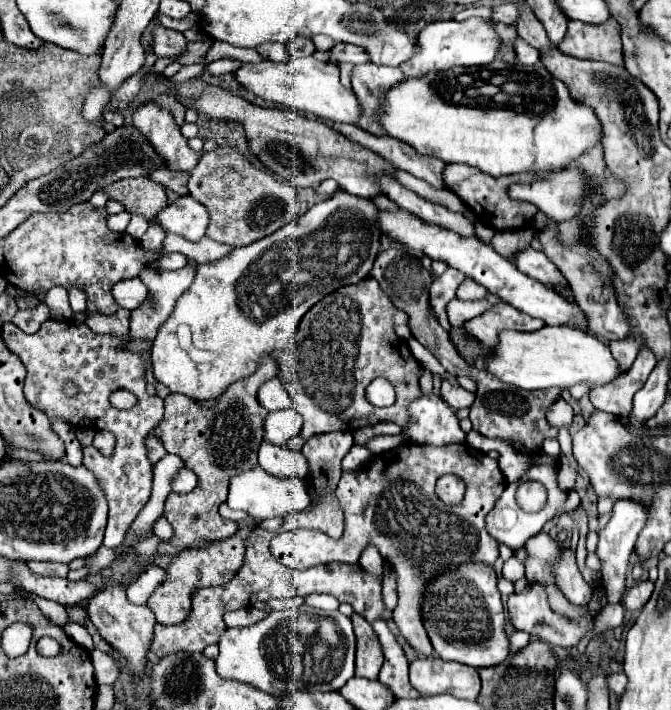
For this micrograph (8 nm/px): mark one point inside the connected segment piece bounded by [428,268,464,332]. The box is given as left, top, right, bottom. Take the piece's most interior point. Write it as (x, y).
(442, 290)

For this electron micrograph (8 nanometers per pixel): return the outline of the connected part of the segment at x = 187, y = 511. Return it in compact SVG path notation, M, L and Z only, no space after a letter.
M266 356L254 374L246 376L246 380L238 380L238 384L230 384L230 388L226 388L226 392L216 398L216 406L200 408L198 402L182 394L168 394L164 398L166 412L158 428L154 428L152 436L160 438L168 452L182 456L186 468L198 476L198 484L190 494L170 494L166 498L164 514L174 528L174 536L170 538L172 546L188 550L194 542L228 538L236 532L238 524L222 518L218 514L218 506L228 496L230 478L238 472L246 472L258 466L258 448L264 438L264 418L268 410L258 402L256 394L264 382L276 378L276 372L276 362Z

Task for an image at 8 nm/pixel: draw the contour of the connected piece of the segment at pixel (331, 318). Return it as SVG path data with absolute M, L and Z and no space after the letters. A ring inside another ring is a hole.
M366 278L358 284L342 286L340 290L332 292L330 296L314 304L310 312L306 312L294 336L294 344L296 344L294 372L290 378L284 380L284 388L292 398L294 408L302 416L302 430L300 430L302 440L308 440L314 434L334 432L334 430L354 432L362 426L372 426L376 422L396 422L398 426L406 426L406 418L408 418L406 406L420 396L418 378L422 374L408 344L404 340L400 344L400 338L394 334L394 326L406 322L408 322L406 312L392 304L392 300L386 296L386 292L380 288L380 284L374 278ZM378 376L386 378L396 390L396 402L390 408L378 408L366 400L366 386Z

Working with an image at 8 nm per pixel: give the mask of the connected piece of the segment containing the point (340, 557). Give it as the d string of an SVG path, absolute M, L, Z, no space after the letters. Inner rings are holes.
M402 442L390 452L376 454L362 468L342 474L336 494L346 514L346 528L340 540L330 541L320 531L299 528L276 534L270 550L288 568L304 570L334 560L356 564L366 546L376 546L396 574L398 604L394 608L394 622L416 652L430 656L434 648L422 624L426 588L432 580L462 562L480 562L486 566L496 562L498 544L486 530L486 514L494 508L504 488L506 478L498 462L468 444L432 446ZM444 474L456 474L464 480L466 492L460 504L446 504L436 496L436 480Z

